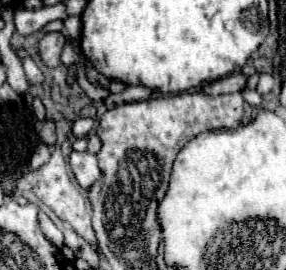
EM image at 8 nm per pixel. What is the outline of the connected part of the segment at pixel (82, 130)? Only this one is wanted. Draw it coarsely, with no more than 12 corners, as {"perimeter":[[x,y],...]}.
{"perimeter":[[79,118],[73,124],[75,136],[87,136],[93,128],[93,118]]}

